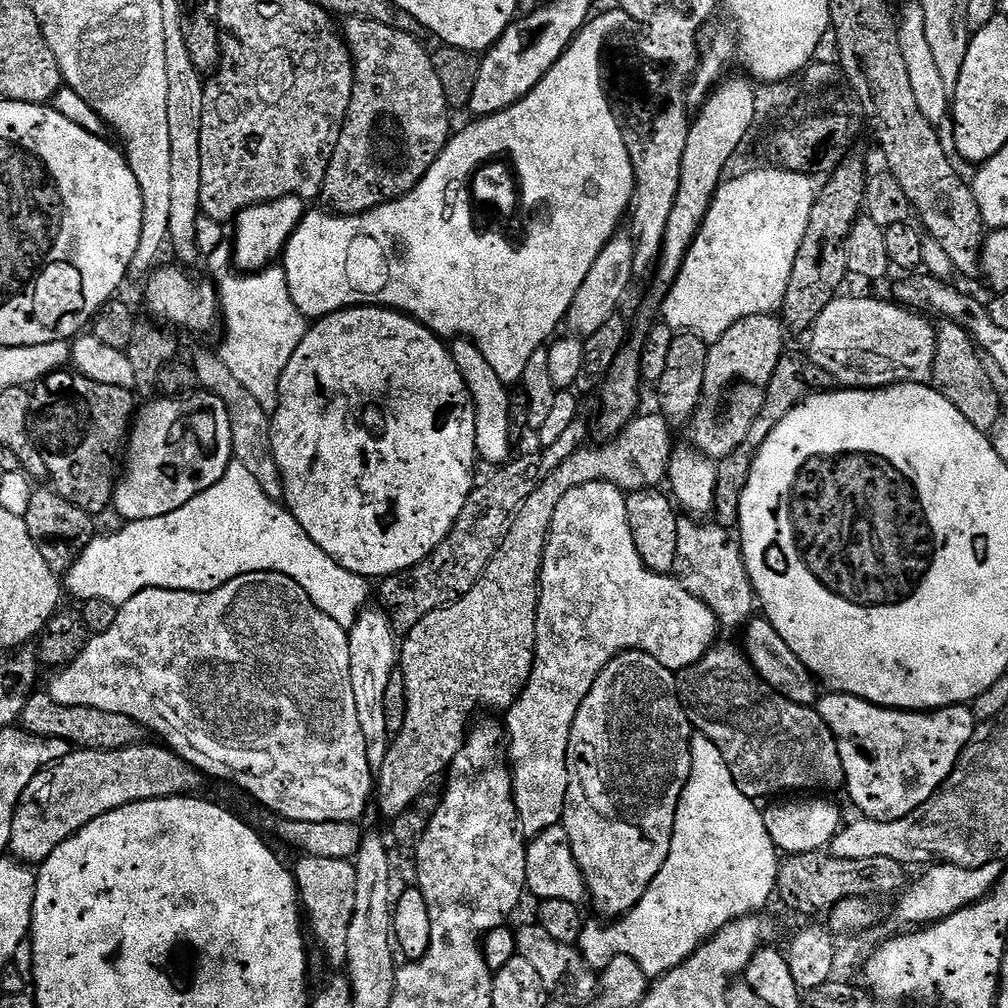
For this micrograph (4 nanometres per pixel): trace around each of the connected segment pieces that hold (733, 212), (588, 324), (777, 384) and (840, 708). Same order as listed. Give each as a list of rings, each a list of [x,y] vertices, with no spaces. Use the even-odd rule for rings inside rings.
[[[764,168],[758,169],[757,172],[744,172],[741,176],[734,177],[733,180],[725,179],[717,189],[708,213],[701,222],[696,238],[682,262],[681,272],[663,303],[663,323],[671,326],[677,333],[701,336],[705,342],[715,342],[722,334],[726,334],[726,330],[730,330],[730,326],[734,326],[734,322],[738,322],[742,318],[750,318],[758,314],[772,314],[783,309],[786,286],[790,286],[790,270],[794,270],[794,258],[798,258],[798,246],[802,246],[802,238],[806,234],[806,226],[810,222],[810,210],[816,201],[818,188],[817,185],[812,185],[813,177],[811,175],[787,170],[772,171],[776,172],[767,172]]]
[[[616,234],[606,242],[598,258],[594,258],[594,266],[590,266],[590,274],[586,274],[582,286],[578,286],[578,294],[574,294],[574,302],[570,302],[570,310],[566,317],[566,328],[569,333],[579,334],[587,338],[600,329],[605,322],[617,315],[621,310],[620,303],[634,280],[634,246],[628,234]]]
[[[803,351],[791,352],[780,357],[776,373],[770,378],[766,390],[766,402],[762,406],[762,410],[758,410],[758,418],[754,418],[754,426],[750,426],[747,446],[734,449],[728,456],[719,457],[716,464],[718,486],[714,490],[712,511],[715,523],[726,529],[735,529],[740,523],[742,490],[746,490],[746,482],[750,476],[753,450],[760,448],[762,442],[766,442],[766,438],[770,438],[770,430],[774,430],[774,426],[778,426],[778,422],[782,422],[782,418],[786,418],[786,414],[790,414],[790,410],[794,410],[794,406],[799,404],[813,389],[817,392],[826,392],[837,387],[836,379],[830,374],[826,374],[826,370],[822,370],[822,366],[815,364]]]
[[[829,691],[828,696],[821,695],[817,699],[814,707],[820,716],[826,722],[826,726],[834,734],[838,754],[842,758],[842,770],[844,771],[843,787],[848,788],[848,796],[852,799],[852,804],[857,808],[859,815],[865,820],[877,820],[878,822],[894,822],[898,818],[906,818],[922,802],[926,802],[937,792],[946,782],[948,775],[954,770],[958,758],[964,752],[964,748],[972,741],[972,735],[976,732],[977,719],[973,714],[971,707],[962,704],[953,704],[950,708],[938,708],[935,710],[901,710],[899,708],[884,708],[880,704],[872,704],[869,700],[863,700],[857,696],[851,696],[845,692]]]

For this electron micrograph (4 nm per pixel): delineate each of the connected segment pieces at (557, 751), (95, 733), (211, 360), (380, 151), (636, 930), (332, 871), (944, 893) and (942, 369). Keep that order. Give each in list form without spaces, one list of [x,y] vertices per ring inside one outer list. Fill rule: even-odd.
[[[595,480],[594,482],[586,482],[582,486],[578,486],[574,490],[570,490],[566,494],[566,498],[562,498],[562,502],[558,502],[558,506],[552,515],[552,525],[548,531],[548,541],[544,547],[544,561],[542,562],[542,570],[540,571],[540,601],[538,602],[538,610],[536,611],[536,657],[534,658],[534,666],[532,673],[528,679],[528,684],[525,686],[520,697],[514,701],[511,708],[507,709],[506,716],[508,716],[508,724],[506,723],[506,756],[510,761],[510,771],[512,773],[512,793],[516,799],[516,809],[518,810],[518,818],[520,819],[520,828],[523,830],[525,837],[531,838],[542,834],[542,830],[550,830],[555,824],[561,823],[564,819],[564,803],[566,802],[566,790],[568,789],[568,747],[570,746],[570,730],[574,726],[574,718],[578,714],[578,710],[582,706],[582,702],[586,698],[586,694],[590,694],[590,690],[594,686],[594,682],[598,678],[600,671],[610,663],[614,657],[619,656],[621,652],[645,652],[654,658],[658,658],[658,662],[662,662],[662,666],[669,668],[673,674],[678,674],[683,668],[688,668],[694,662],[698,662],[708,653],[708,649],[717,643],[716,628],[718,629],[718,621],[716,615],[710,610],[710,606],[706,606],[706,602],[699,600],[690,590],[686,590],[680,585],[680,581],[676,579],[675,575],[665,574],[662,572],[651,572],[648,567],[642,562],[642,558],[638,554],[638,550],[634,546],[634,538],[630,534],[630,522],[626,514],[626,502],[624,501],[625,493],[621,492],[619,488],[608,483],[606,480]]]
[[[44,690],[32,693],[32,697],[22,710],[18,724],[23,731],[29,732],[32,736],[44,736],[47,740],[65,740],[73,749],[89,752],[122,750],[132,744],[141,743],[146,736],[146,730],[138,722],[134,722],[134,718],[126,718],[126,714],[110,714],[110,710],[98,710],[90,706],[62,706],[54,702],[54,698]]]
[[[215,351],[200,352],[191,357],[190,363],[196,372],[197,385],[212,396],[222,398],[222,406],[226,406],[226,414],[230,414],[230,434],[232,435],[232,454],[235,463],[246,466],[246,471],[254,477],[258,486],[274,501],[284,499],[284,483],[278,470],[278,462],[272,453],[272,417],[258,404],[257,399],[230,374],[226,362]]]
[[[349,16],[344,20],[342,35],[349,50],[352,51],[352,65],[356,67],[356,81],[350,98],[348,117],[344,119],[344,126],[340,129],[338,146],[334,146],[334,158],[330,158],[330,166],[326,170],[322,200],[329,204],[325,205],[333,213],[341,216],[357,216],[360,212],[368,212],[379,204],[386,204],[389,200],[397,200],[400,196],[405,196],[407,192],[412,192],[414,186],[418,186],[420,179],[430,170],[430,166],[434,166],[434,162],[440,157],[442,150],[449,142],[448,115],[450,115],[450,109],[446,102],[446,94],[442,90],[442,81],[438,79],[438,70],[434,70],[434,62],[429,49],[424,49],[419,44],[421,41],[417,37],[406,34],[394,26],[382,26],[382,22],[374,22],[361,16]]]
[[[693,735],[690,754],[690,778],[680,795],[670,854],[662,870],[654,882],[650,882],[638,906],[627,914],[605,923],[608,924],[605,928],[600,928],[599,919],[589,919],[584,925],[578,947],[582,958],[586,958],[594,969],[603,970],[614,962],[616,956],[625,956],[634,958],[649,978],[665,976],[670,970],[682,966],[682,962],[686,962],[686,958],[690,958],[690,954],[694,954],[694,950],[698,950],[715,932],[744,916],[763,913],[764,907],[774,900],[778,849],[766,830],[763,811],[757,801],[746,798],[746,794],[738,790],[730,766],[726,766],[726,758],[722,758],[722,750],[718,750],[710,738]]]
[[[301,855],[299,859],[296,868],[294,864],[294,875],[298,899],[307,916],[307,927],[308,924],[312,927],[312,936],[316,939],[317,946],[324,951],[325,958],[332,964],[343,965],[346,961],[346,937],[350,930],[350,918],[354,912],[355,866],[353,861],[306,855]]]
[[[999,863],[978,866],[977,868],[959,868],[953,864],[934,864],[927,869],[928,872],[916,888],[909,887],[903,893],[904,901],[896,908],[896,920],[904,926],[927,926],[936,924],[946,919],[950,914],[958,910],[968,908],[971,904],[978,903],[991,893],[1000,880],[1002,871]],[[908,892],[908,893],[907,893]]]
[[[944,320],[941,325],[936,328],[936,357],[932,367],[931,387],[941,392],[954,406],[958,406],[958,410],[962,410],[962,414],[974,422],[977,430],[991,433],[997,420],[1001,419],[1000,403],[990,376],[986,374],[978,346],[968,331],[952,320]]]

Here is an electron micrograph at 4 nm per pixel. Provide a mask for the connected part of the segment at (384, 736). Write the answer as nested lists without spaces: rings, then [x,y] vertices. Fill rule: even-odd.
[[[376,606],[365,607],[364,611],[360,613],[359,618],[354,622],[352,628],[347,629],[347,634],[348,645],[350,646],[350,686],[354,686],[354,706],[358,706],[358,726],[362,726],[362,734],[366,740],[366,762],[371,766],[371,768],[378,770],[386,758],[388,745],[390,743],[390,734],[386,730],[386,706],[384,703],[386,702],[386,686],[390,686],[390,676],[392,672],[397,671],[398,668],[398,636],[392,627],[392,623],[388,621],[387,612]]]

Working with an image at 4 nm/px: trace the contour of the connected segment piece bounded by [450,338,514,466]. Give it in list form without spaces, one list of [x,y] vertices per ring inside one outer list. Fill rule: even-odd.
[[[453,339],[450,351],[454,358],[454,366],[458,366],[458,374],[462,374],[476,407],[476,455],[481,461],[489,460],[492,466],[503,465],[509,459],[508,451],[514,443],[514,437],[508,431],[509,385],[504,384],[498,374],[494,374],[494,366],[486,362],[486,354],[482,354],[482,350],[478,350],[472,340]]]

